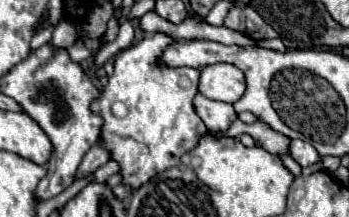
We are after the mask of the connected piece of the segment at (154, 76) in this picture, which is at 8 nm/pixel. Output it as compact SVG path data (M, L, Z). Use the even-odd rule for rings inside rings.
M152 33L150 37L144 37L140 43L120 51L120 55L116 55L116 59L114 59L114 73L110 75L108 85L104 87L100 99L96 99L92 103L92 111L100 113L104 119L100 139L108 147L108 151L112 153L112 159L116 159L120 163L120 171L124 175L122 183L130 185L132 189L138 189L154 175L158 175L174 165L180 165L180 157L190 153L190 149L194 149L198 145L198 141L208 133L206 125L198 117L194 103L192 103L194 95L198 93L200 69L168 67L160 61L166 47L170 47L174 41L176 39L170 37L168 33ZM112 103L122 103L126 107L126 115L116 117L112 113Z

